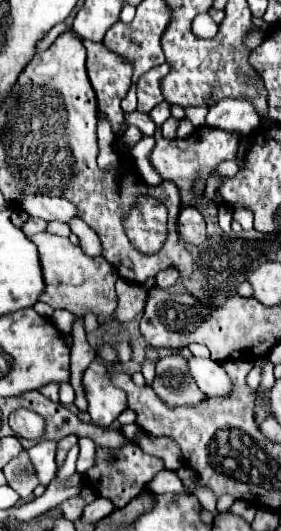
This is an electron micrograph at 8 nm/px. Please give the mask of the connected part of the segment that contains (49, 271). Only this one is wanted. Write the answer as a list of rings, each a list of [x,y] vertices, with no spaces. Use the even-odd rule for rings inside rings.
[[[40,232],[40,234],[30,236],[30,240],[40,250],[40,262],[42,262],[44,282],[46,282],[46,290],[40,296],[40,302],[50,304],[52,308],[64,308],[78,318],[82,318],[86,314],[94,314],[100,330],[104,332],[104,340],[116,342],[116,338],[124,332],[124,322],[114,318],[114,312],[118,306],[118,298],[116,298],[116,290],[114,290],[114,284],[118,280],[116,268],[112,264],[108,264],[102,256],[100,258],[86,256],[82,252],[82,248],[74,246],[68,238]]]

